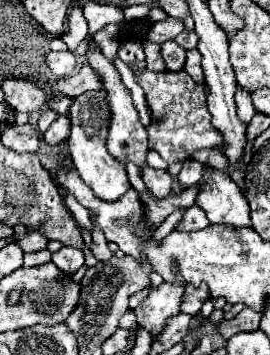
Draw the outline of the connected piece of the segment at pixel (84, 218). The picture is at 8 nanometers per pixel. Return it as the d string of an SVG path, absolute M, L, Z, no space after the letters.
M60 190L60 194L62 194L64 204L68 206L68 210L74 214L76 222L78 222L80 226L84 226L88 232L92 232L92 222L90 222L90 214L88 214L88 210L86 210L82 204L76 204L76 200L74 200L70 194L66 194L64 190Z

